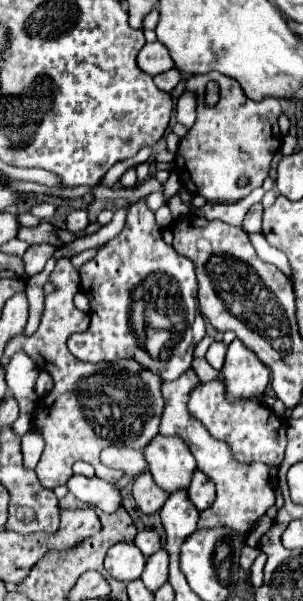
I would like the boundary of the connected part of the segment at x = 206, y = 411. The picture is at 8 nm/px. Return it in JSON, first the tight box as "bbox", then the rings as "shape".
{"bbox":[189,382,287,468],"shape":[[[207,382],[199,384],[199,388],[191,392],[189,410],[197,420],[205,424],[205,428],[211,432],[213,438],[225,440],[231,446],[235,460],[245,464],[263,462],[275,468],[281,466],[283,452],[287,446],[287,422],[281,416],[277,416],[269,406],[247,398],[231,402],[221,382]]]}

